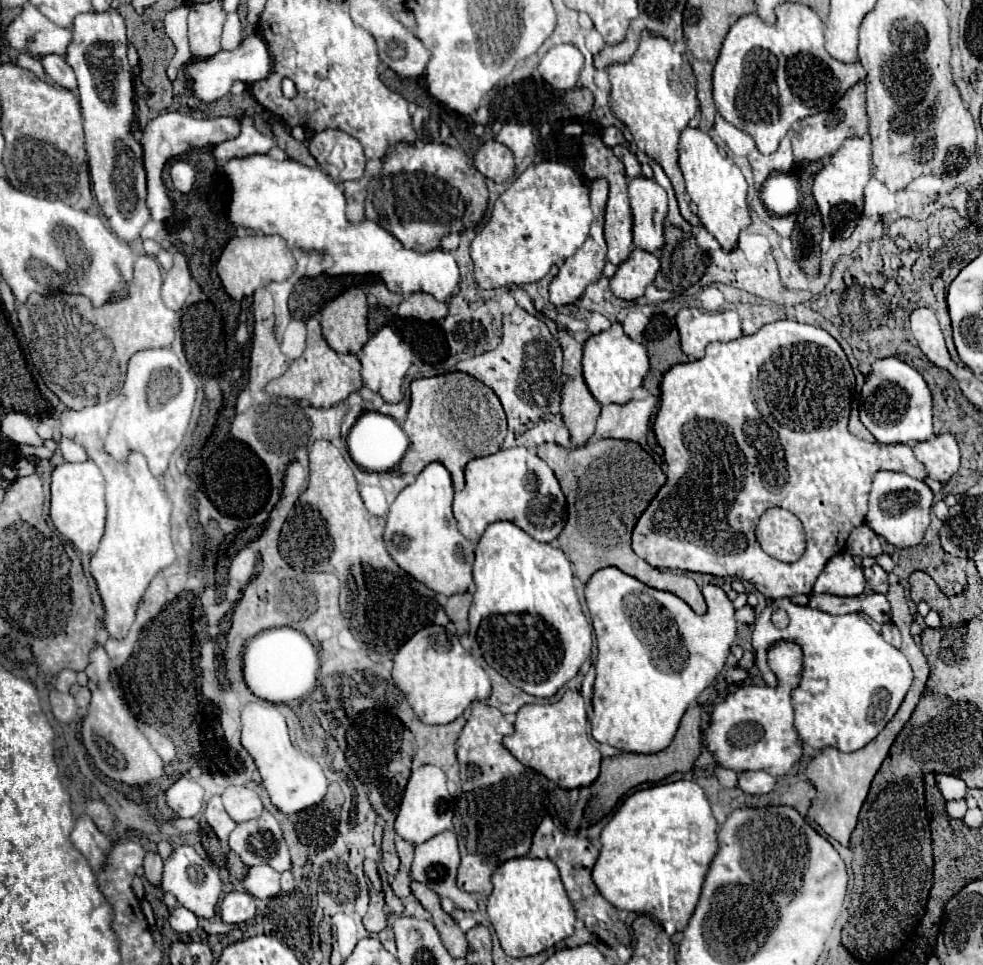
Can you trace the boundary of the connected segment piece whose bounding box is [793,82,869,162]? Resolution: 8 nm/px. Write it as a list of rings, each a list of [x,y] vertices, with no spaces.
[[[857,82],[847,90],[847,94],[837,102],[837,110],[833,112],[819,112],[813,116],[807,116],[799,122],[799,130],[793,136],[793,154],[797,162],[803,160],[821,160],[825,156],[831,156],[843,140],[853,136],[863,136],[867,132],[867,112],[865,112],[865,82]]]

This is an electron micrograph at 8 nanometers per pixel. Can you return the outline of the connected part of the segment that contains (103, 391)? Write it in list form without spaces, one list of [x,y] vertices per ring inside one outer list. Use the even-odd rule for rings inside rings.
[[[139,256],[135,262],[135,276],[131,284],[131,296],[101,308],[93,308],[89,298],[75,294],[31,294],[19,308],[19,322],[29,344],[29,354],[37,372],[47,388],[51,388],[59,400],[71,410],[83,410],[101,400],[107,400],[113,390],[119,390],[125,380],[129,358],[145,348],[169,348],[173,342],[175,312],[161,300],[161,270],[153,256]]]

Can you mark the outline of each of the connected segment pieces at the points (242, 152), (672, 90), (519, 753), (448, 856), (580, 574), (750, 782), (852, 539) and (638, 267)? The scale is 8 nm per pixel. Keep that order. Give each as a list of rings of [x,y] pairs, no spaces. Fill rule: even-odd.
[[[243,118],[239,136],[215,146],[213,158],[217,160],[217,164],[225,164],[231,158],[241,158],[241,156],[251,156],[251,154],[267,154],[273,146],[275,146],[273,138],[259,134],[253,126],[253,120]]]
[[[645,30],[633,58],[625,64],[611,64],[607,74],[611,80],[609,98],[613,114],[631,130],[637,148],[661,164],[673,184],[683,218],[691,226],[697,226],[699,218],[689,208],[689,200],[685,198],[685,182],[677,166],[679,134],[699,108],[699,100],[695,96],[695,76],[689,62],[685,62],[683,56],[675,52],[671,42],[667,42],[663,36]]]
[[[567,690],[561,700],[553,704],[527,704],[517,712],[515,720],[515,734],[507,736],[503,740],[505,748],[525,766],[537,770],[545,778],[553,780],[559,788],[571,790],[571,788],[581,788],[589,786],[597,776],[599,776],[599,764],[601,764],[601,752],[589,742],[587,738],[587,712],[585,712],[585,702],[577,690]]]
[[[441,832],[435,838],[415,846],[415,860],[413,860],[413,866],[411,866],[411,878],[417,880],[417,882],[423,882],[431,890],[435,890],[439,896],[451,898],[457,904],[457,908],[461,908],[465,912],[475,912],[477,910],[475,896],[457,888],[457,868],[459,868],[459,862],[461,862],[461,856],[459,856],[455,832]]]
[[[591,440],[585,446],[571,450],[559,444],[541,444],[537,454],[551,466],[567,498],[567,524],[557,540],[561,550],[571,560],[575,576],[583,584],[589,582],[595,570],[615,566],[651,588],[683,598],[695,614],[707,612],[703,594],[691,578],[683,574],[679,576],[677,572],[661,574],[631,550],[631,532],[635,522],[665,484],[663,470],[639,444],[627,440]]]
[[[741,772],[737,786],[747,794],[769,794],[775,788],[775,778],[767,772]]]
[[[857,526],[847,540],[847,551],[852,556],[866,557],[881,554],[881,544],[877,534],[867,526]]]
[[[635,248],[627,262],[623,262],[617,274],[611,278],[609,288],[621,300],[637,300],[645,294],[645,288],[653,284],[657,272],[661,270],[661,262],[655,254]]]

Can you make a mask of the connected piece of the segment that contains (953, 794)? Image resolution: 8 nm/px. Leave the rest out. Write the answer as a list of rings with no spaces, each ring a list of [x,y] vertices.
[[[937,774],[937,786],[939,786],[945,802],[949,802],[949,800],[961,800],[967,794],[965,782],[961,778],[957,778],[957,776]]]

